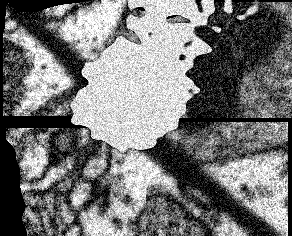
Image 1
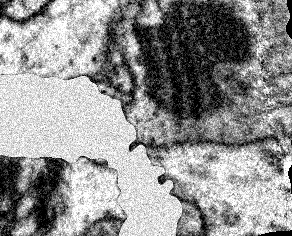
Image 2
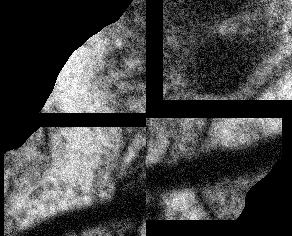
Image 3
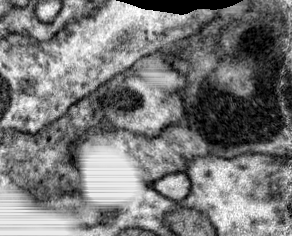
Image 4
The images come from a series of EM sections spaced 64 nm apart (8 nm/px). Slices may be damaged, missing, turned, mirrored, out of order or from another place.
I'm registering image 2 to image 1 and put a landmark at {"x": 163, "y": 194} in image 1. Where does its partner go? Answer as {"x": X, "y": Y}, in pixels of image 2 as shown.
{"x": 113, "y": 218}

